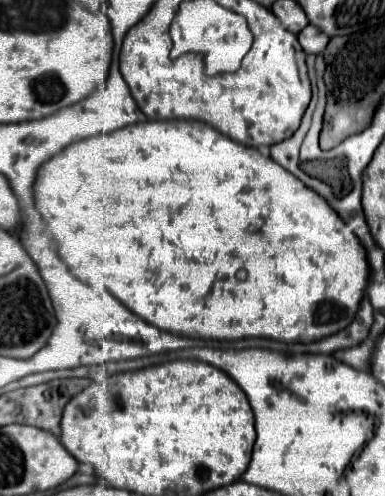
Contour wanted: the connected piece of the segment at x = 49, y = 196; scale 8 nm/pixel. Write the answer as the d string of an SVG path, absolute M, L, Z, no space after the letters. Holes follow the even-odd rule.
M145 120L119 128L109 134L95 134L91 138L77 140L65 146L59 154L49 158L37 174L35 206L43 214L45 230L55 244L59 258L69 270L85 284L99 286L99 282L127 306L133 314L139 314L145 322L159 326L161 330L211 340L237 340L237 338L273 338L281 342L311 342L323 336L335 334L355 318L359 300L369 286L367 254L357 236L347 230L341 218L329 208L329 204L307 188L299 178L279 166L271 156L263 156L257 148L243 146L209 124L197 120ZM239 268L247 270L247 278L239 280L235 274Z

